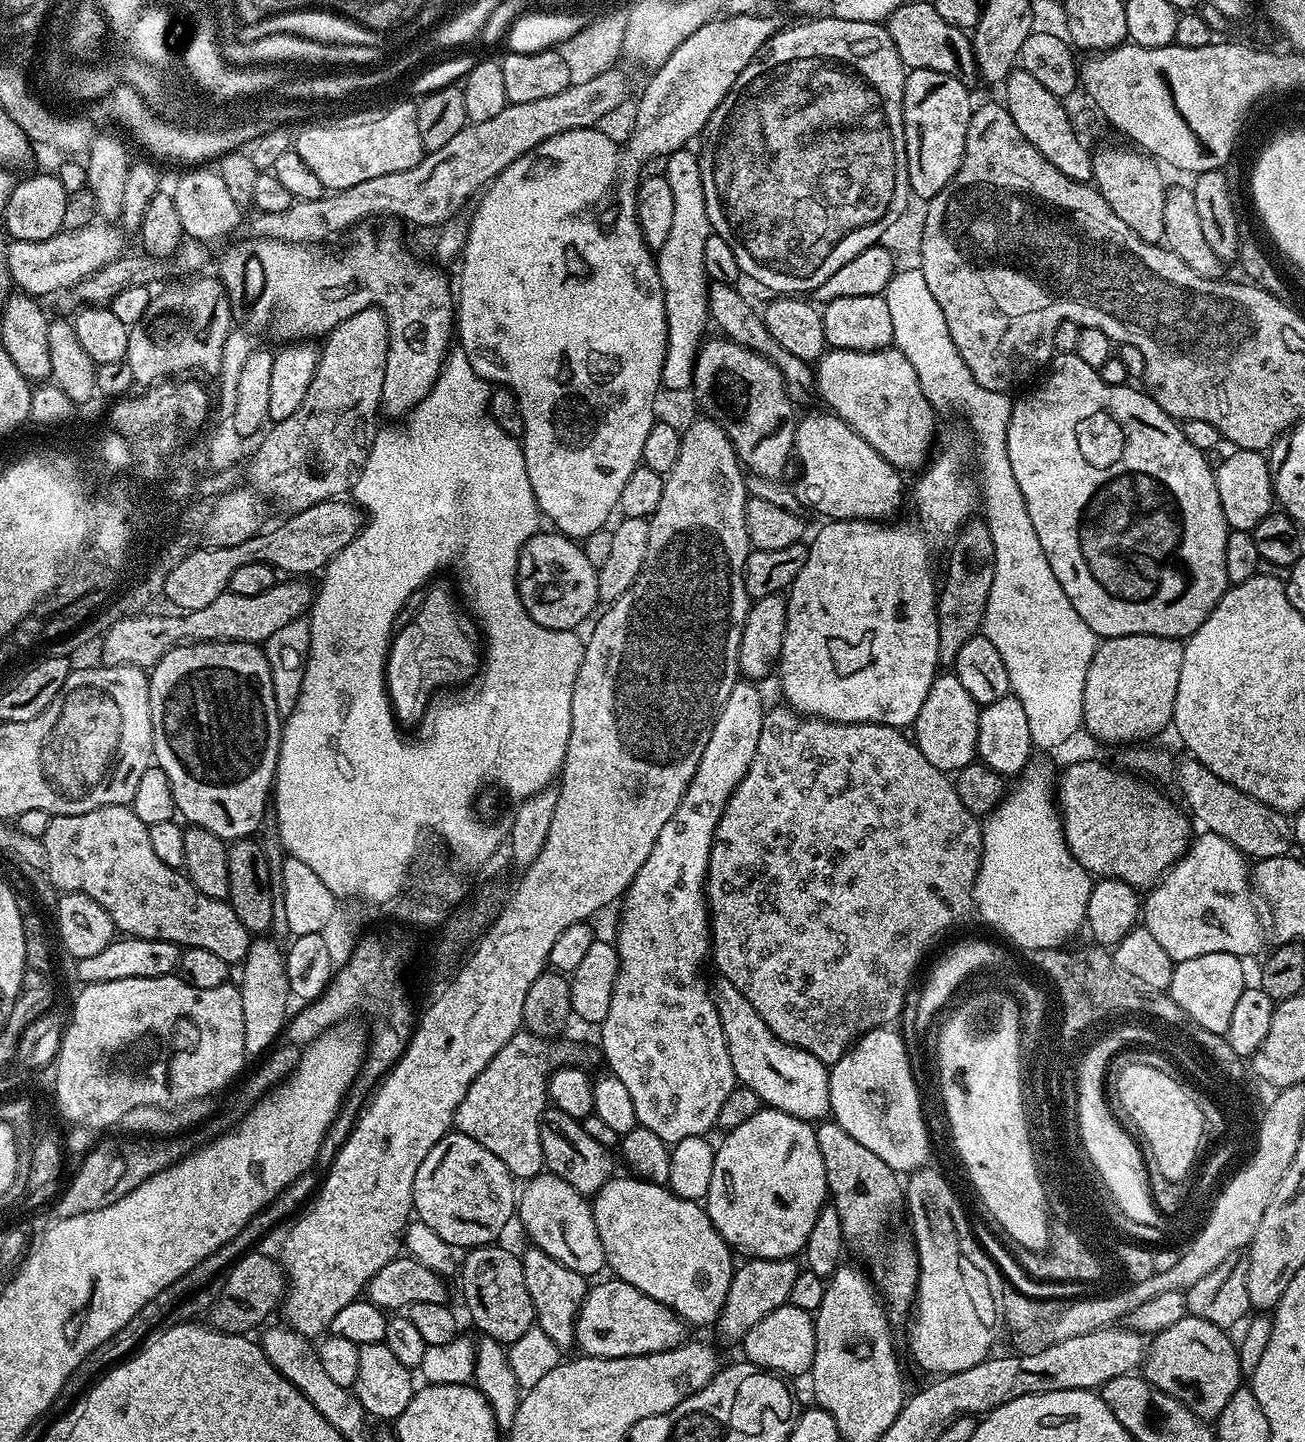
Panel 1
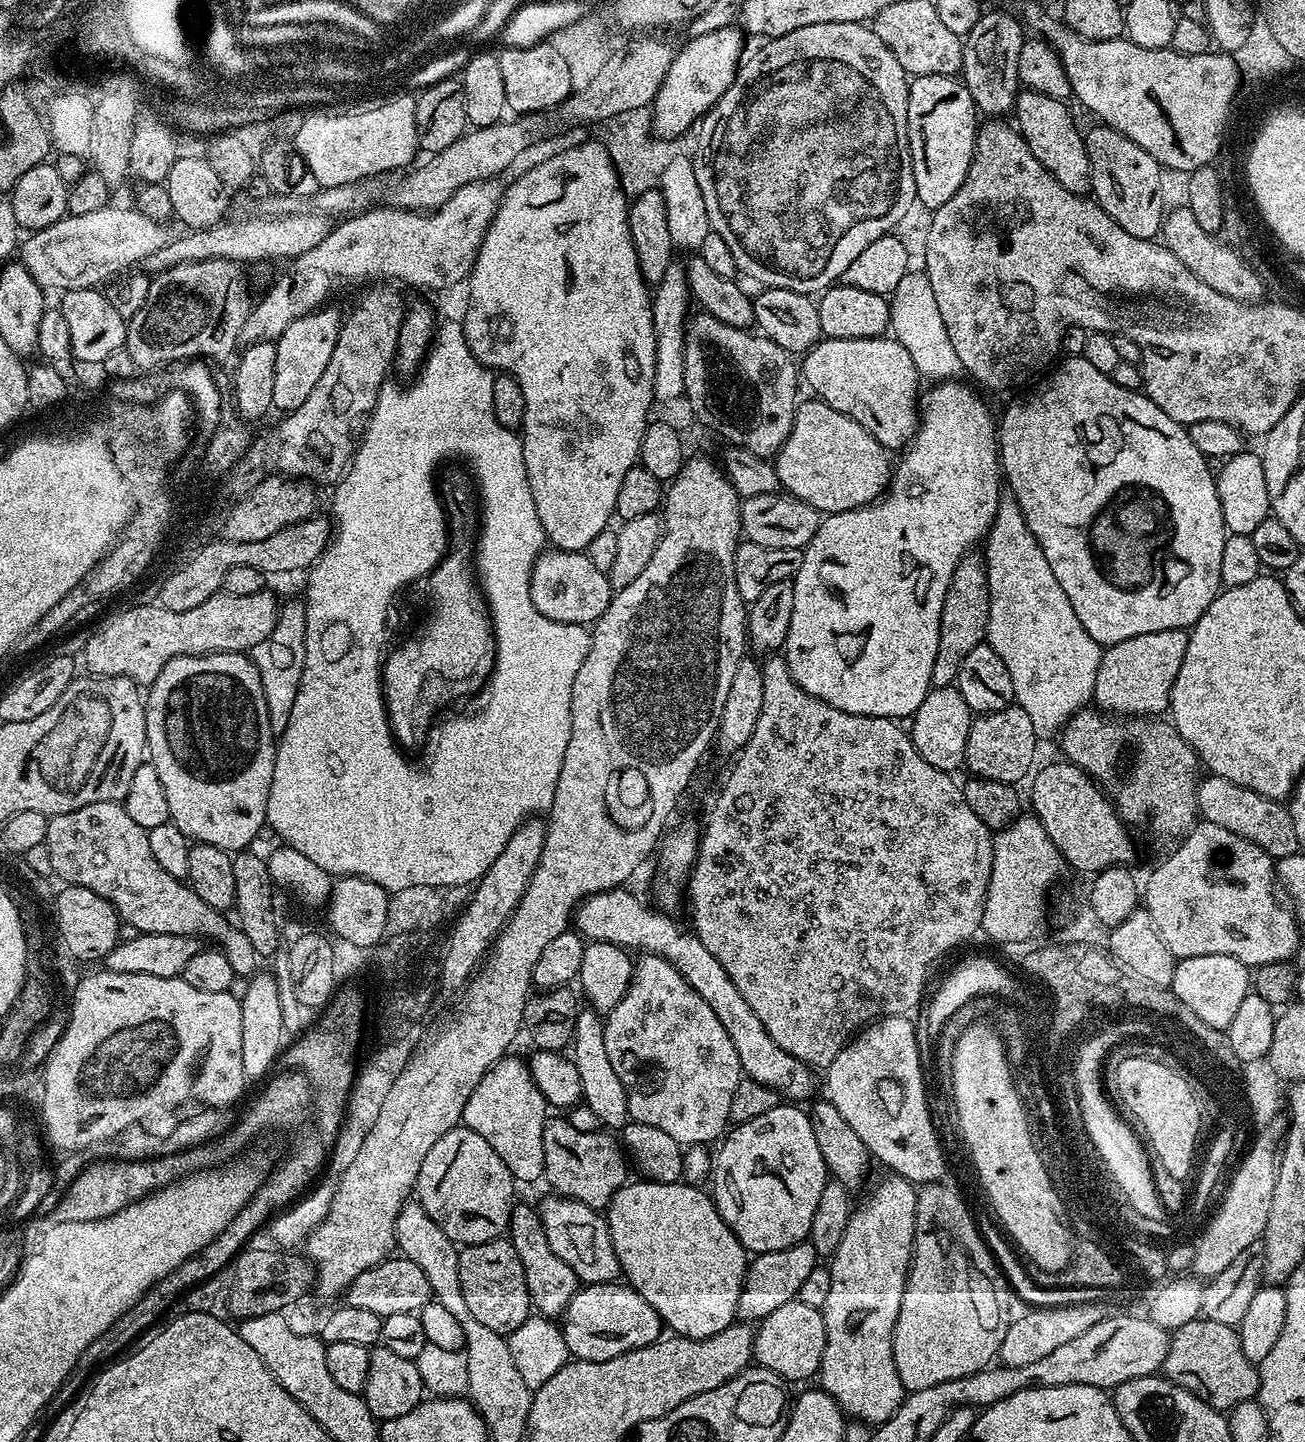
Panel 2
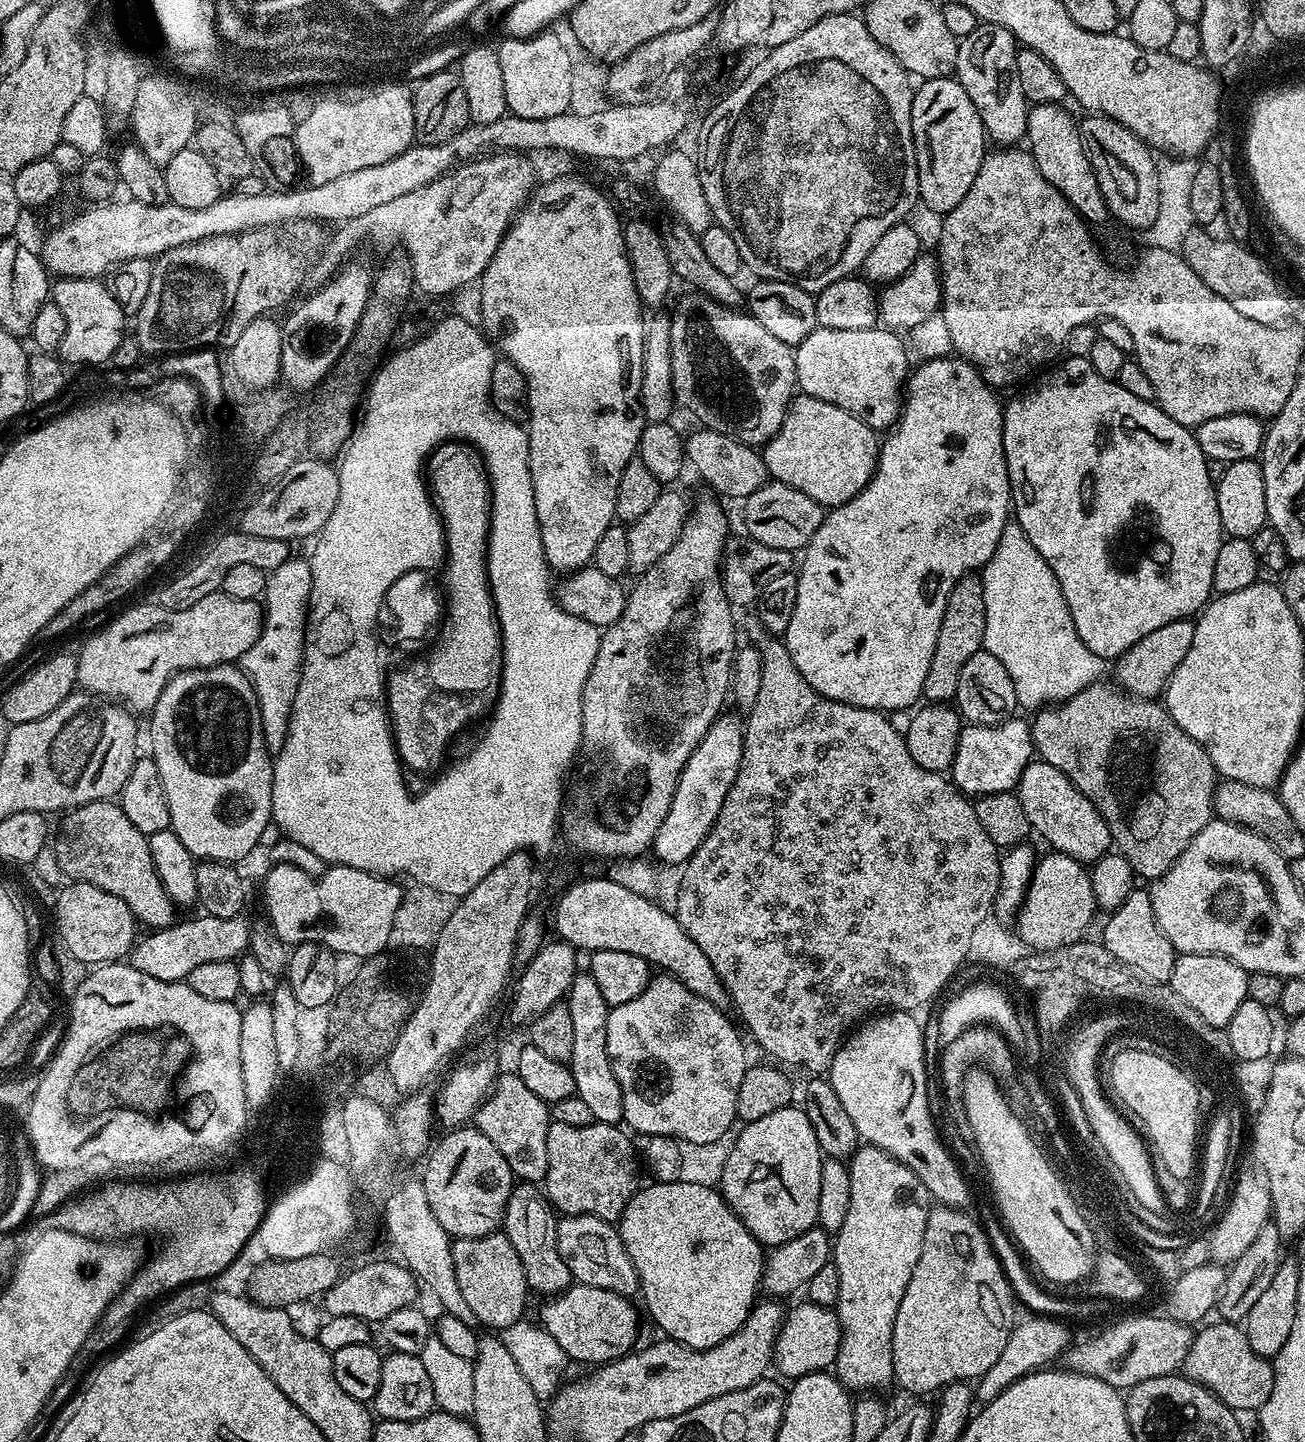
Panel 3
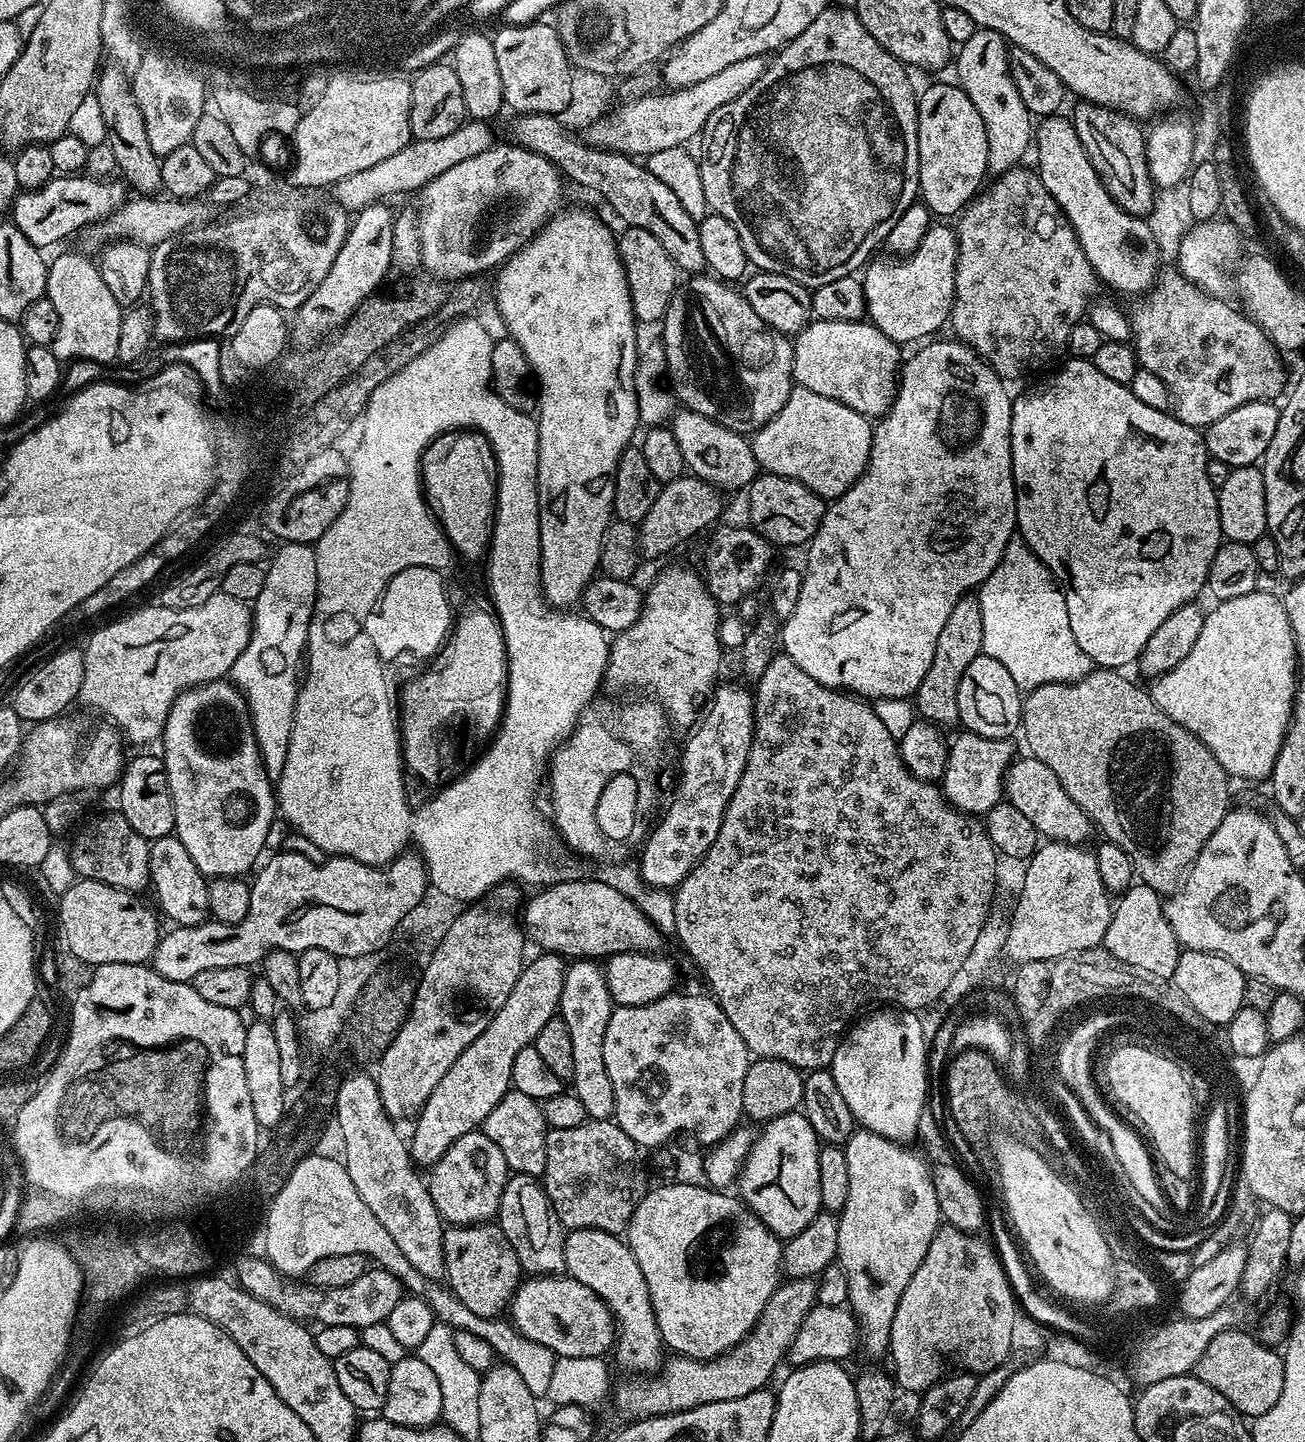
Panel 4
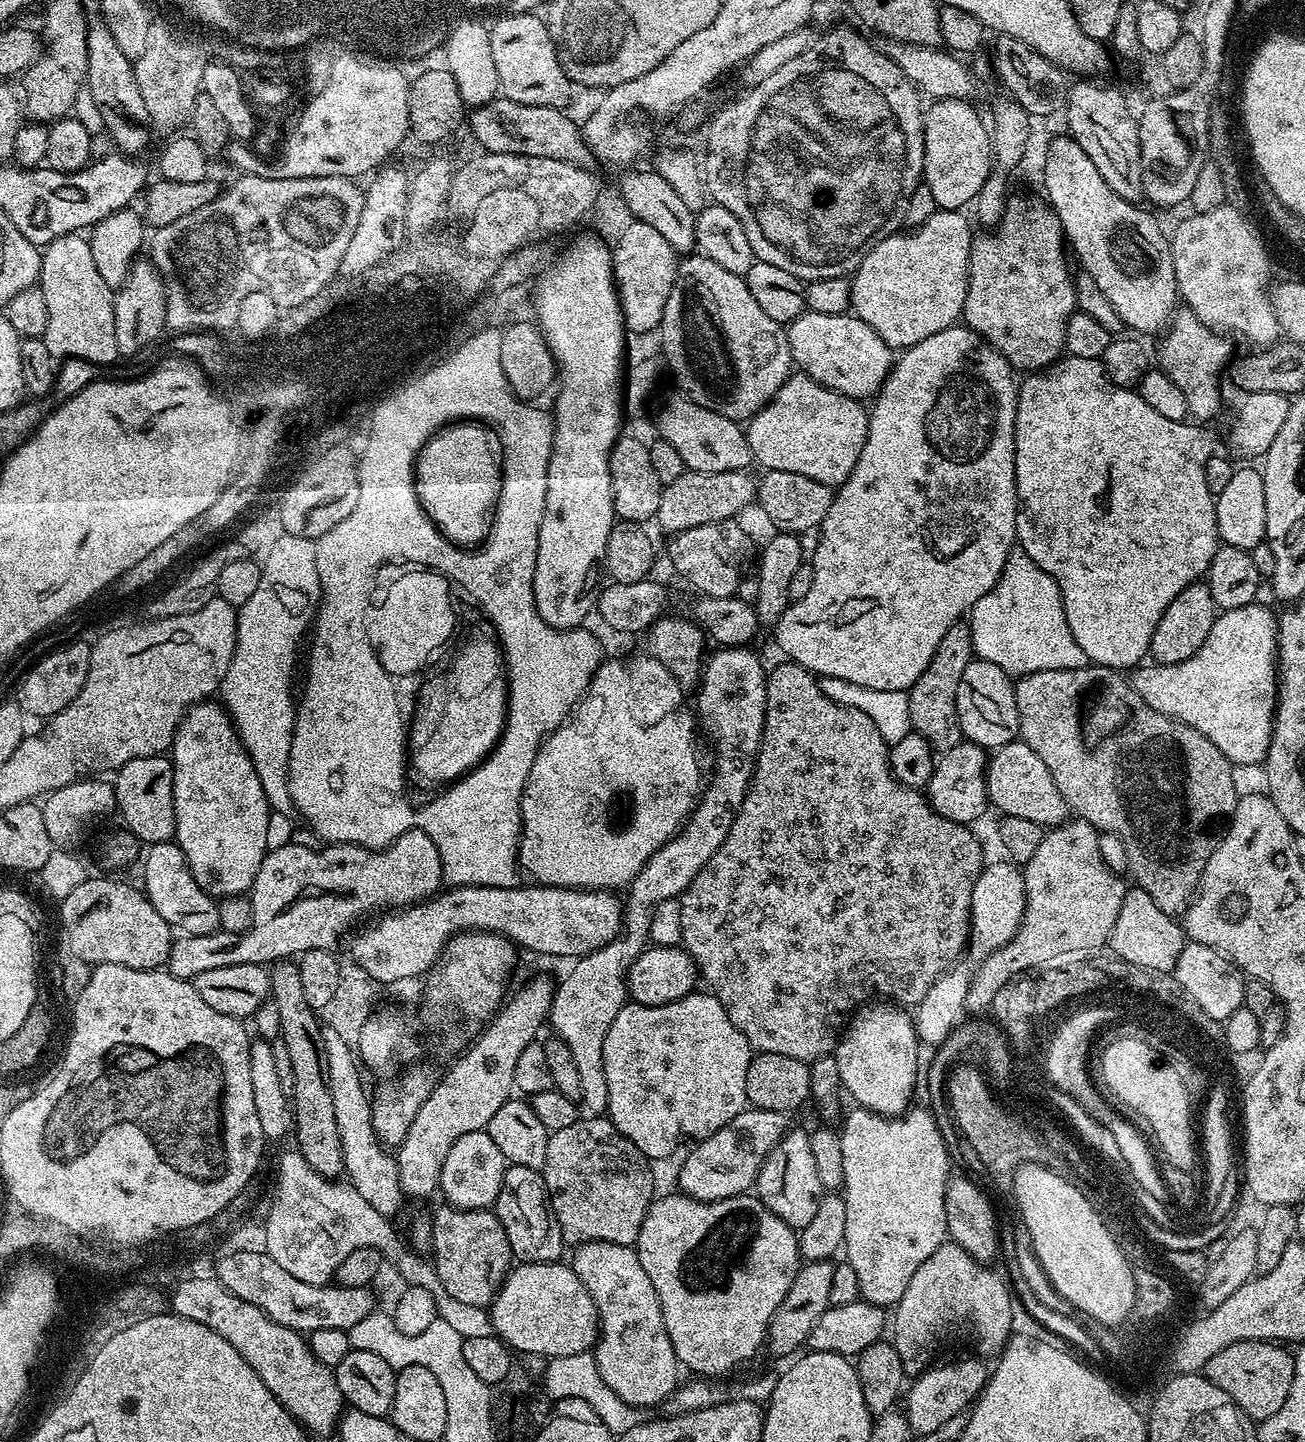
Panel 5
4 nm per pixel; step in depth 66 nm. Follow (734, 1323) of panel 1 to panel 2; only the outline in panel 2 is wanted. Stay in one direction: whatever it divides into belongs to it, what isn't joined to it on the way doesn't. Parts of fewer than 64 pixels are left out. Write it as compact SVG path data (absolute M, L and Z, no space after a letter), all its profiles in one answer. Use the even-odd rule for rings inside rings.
M810 1242L795 1244L786 1250L761 1252L749 1263L748 1273L744 1276L744 1295L738 1298L737 1317L744 1322L765 1320L778 1306L797 1299L810 1272L818 1267L818 1257Z

